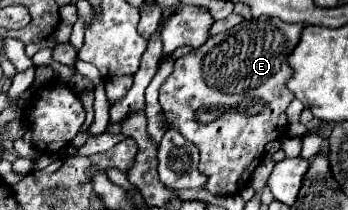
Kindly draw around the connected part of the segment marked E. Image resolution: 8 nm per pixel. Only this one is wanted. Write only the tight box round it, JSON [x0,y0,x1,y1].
[160,17,300,193]

